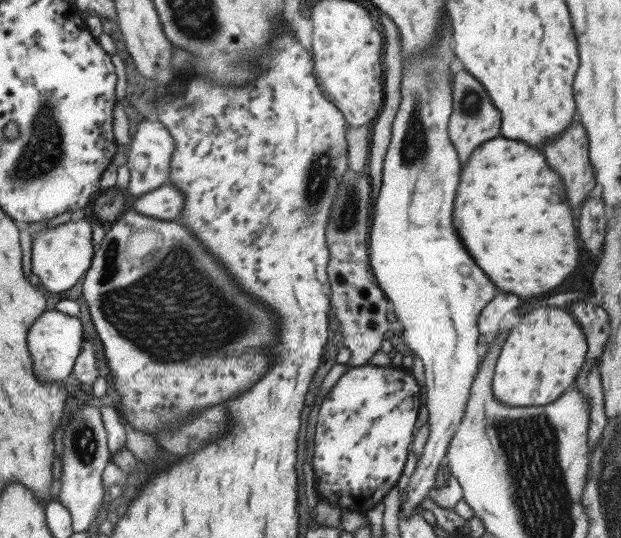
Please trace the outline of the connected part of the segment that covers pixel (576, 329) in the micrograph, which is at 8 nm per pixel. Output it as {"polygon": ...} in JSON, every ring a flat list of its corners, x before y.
{"polygon":[[539,306,509,330,495,358,491,391,509,406,543,406,559,398,578,376,586,357,586,336,566,309]]}

